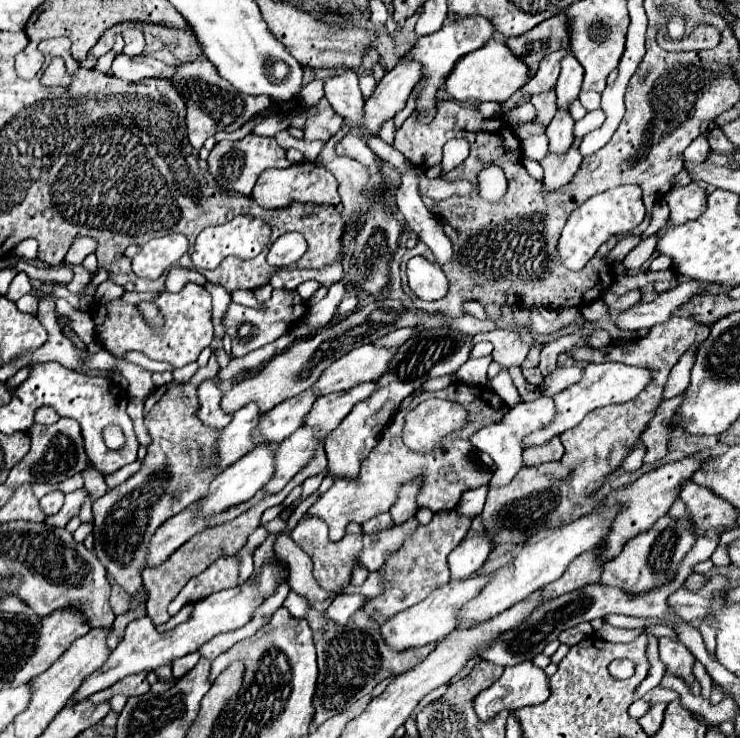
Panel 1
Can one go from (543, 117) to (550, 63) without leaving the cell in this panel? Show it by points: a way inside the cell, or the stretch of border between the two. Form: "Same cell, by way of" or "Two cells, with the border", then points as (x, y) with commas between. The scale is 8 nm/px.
Two cells, with the border (530, 97), (533, 97), (534, 95), (542, 95), (542, 93), (554, 89)

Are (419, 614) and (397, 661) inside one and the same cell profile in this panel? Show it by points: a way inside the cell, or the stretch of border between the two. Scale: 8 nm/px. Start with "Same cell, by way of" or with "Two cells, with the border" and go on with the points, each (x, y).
Two cells, with the border (380, 622), (380, 639), (383, 639), (384, 647), (387, 647), (390, 651), (402, 652), (410, 650), (411, 648), (423, 647), (433, 642), (437, 643)

